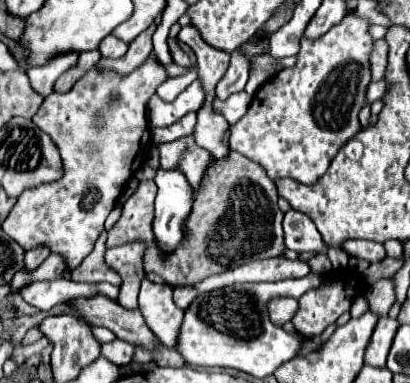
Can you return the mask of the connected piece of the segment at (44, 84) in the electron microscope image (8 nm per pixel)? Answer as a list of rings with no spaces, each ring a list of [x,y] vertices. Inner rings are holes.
[[[63,55],[61,59],[57,59],[57,63],[51,63],[47,69],[37,67],[31,73],[27,73],[29,81],[33,83],[33,89],[37,93],[41,93],[43,97],[53,93],[53,83],[57,81],[57,77],[67,71],[67,67],[71,67],[77,61],[77,55]]]

